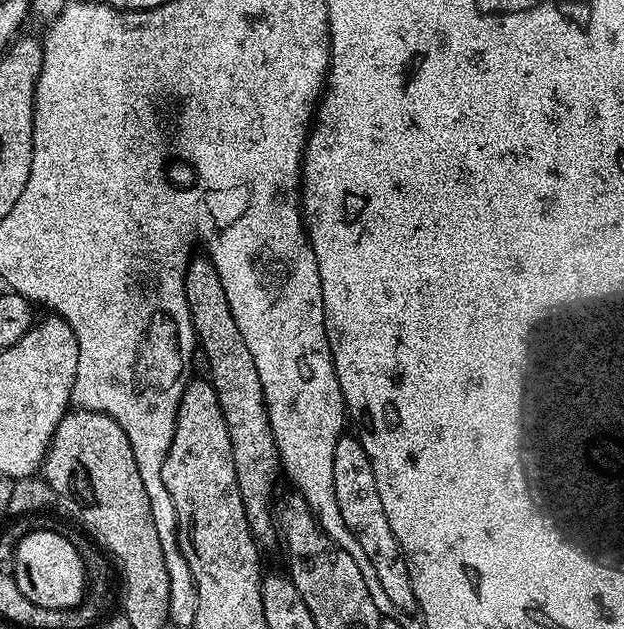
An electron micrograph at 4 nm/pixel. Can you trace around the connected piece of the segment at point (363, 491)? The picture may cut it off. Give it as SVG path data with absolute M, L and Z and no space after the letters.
M343 434L336 442L336 451L332 453L332 486L336 486L336 503L340 505L340 515L344 517L348 530L352 530L356 542L360 542L360 550L368 554L368 562L372 562L380 578L380 586L392 601L393 611L417 613L418 603L412 590L412 578L408 574L408 562L400 542L396 542L396 534L392 534L392 526L388 526L384 505L376 490L372 462L357 435Z

